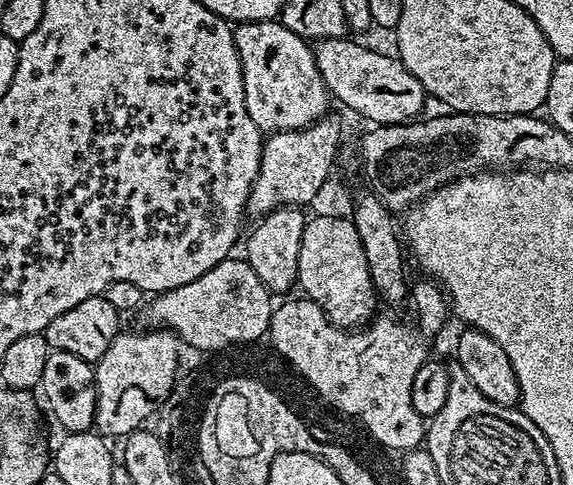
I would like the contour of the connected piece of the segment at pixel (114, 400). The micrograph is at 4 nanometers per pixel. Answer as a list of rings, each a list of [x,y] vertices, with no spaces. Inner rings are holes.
[[[148,330],[141,332],[119,331],[118,337],[104,350],[104,354],[96,361],[94,377],[96,378],[96,414],[94,428],[107,438],[119,436],[125,438],[143,427],[146,419],[159,411],[162,403],[175,391],[178,375],[174,366],[174,341],[170,336],[151,336]]]

